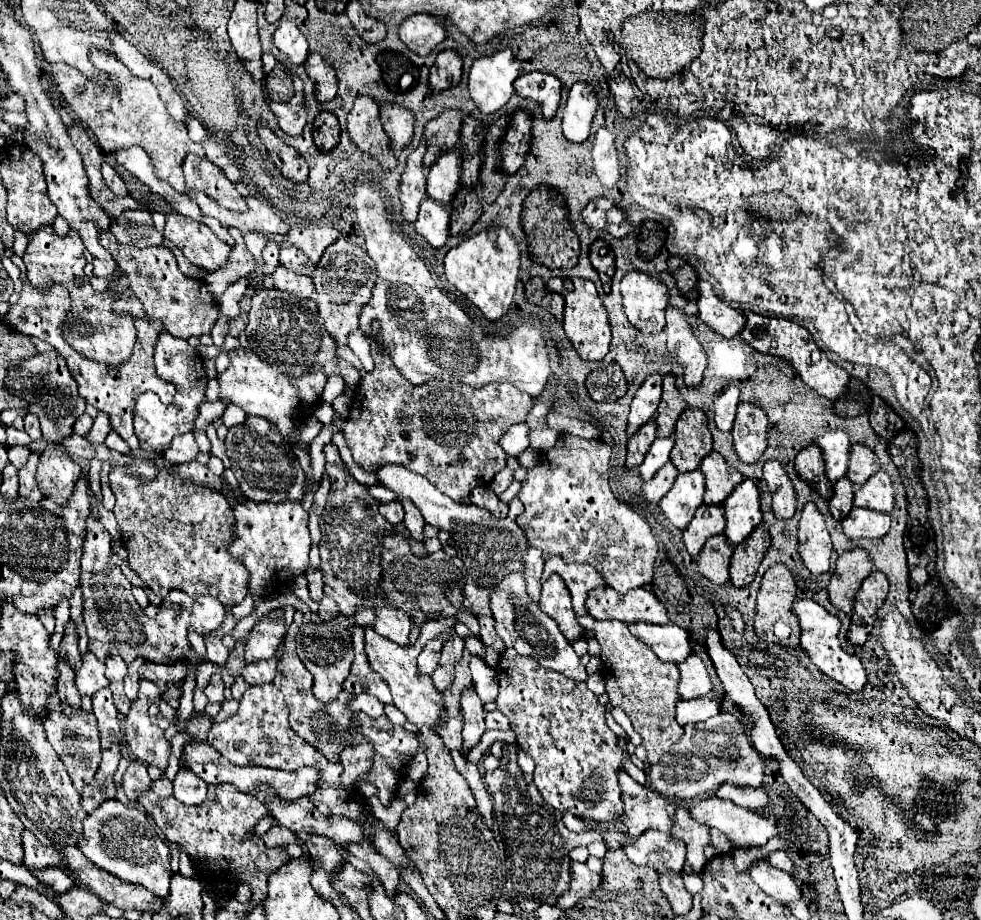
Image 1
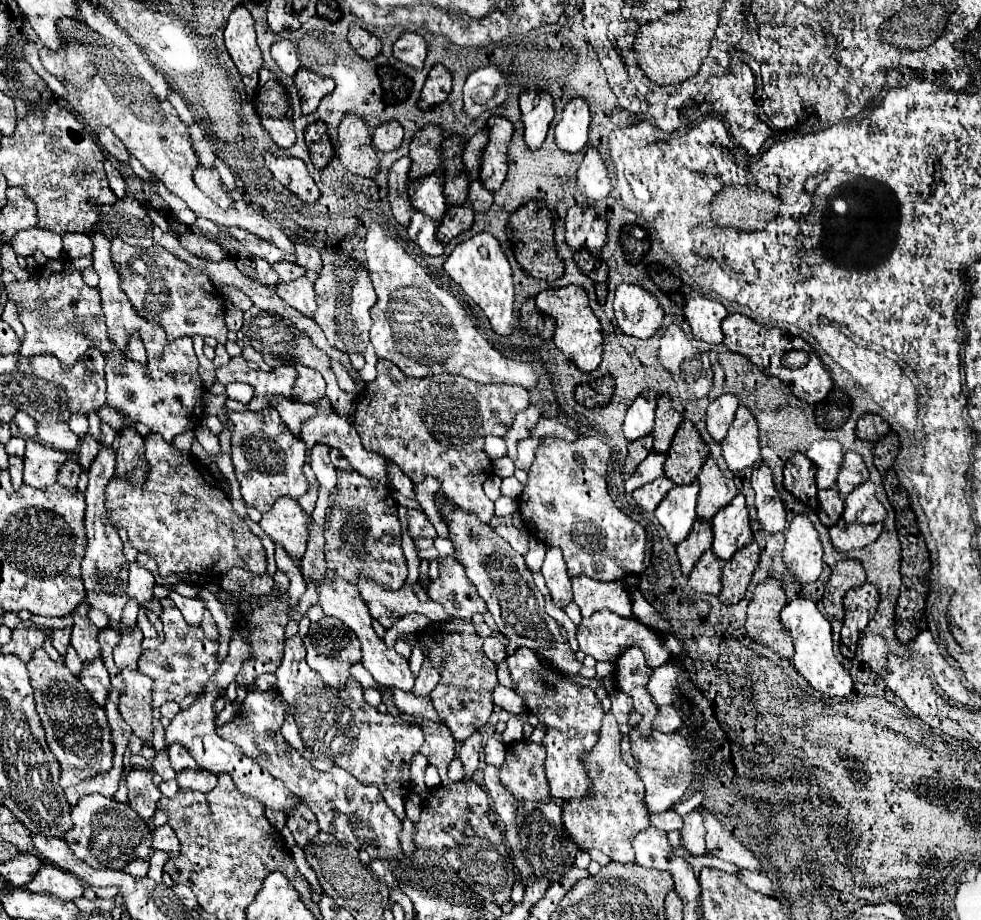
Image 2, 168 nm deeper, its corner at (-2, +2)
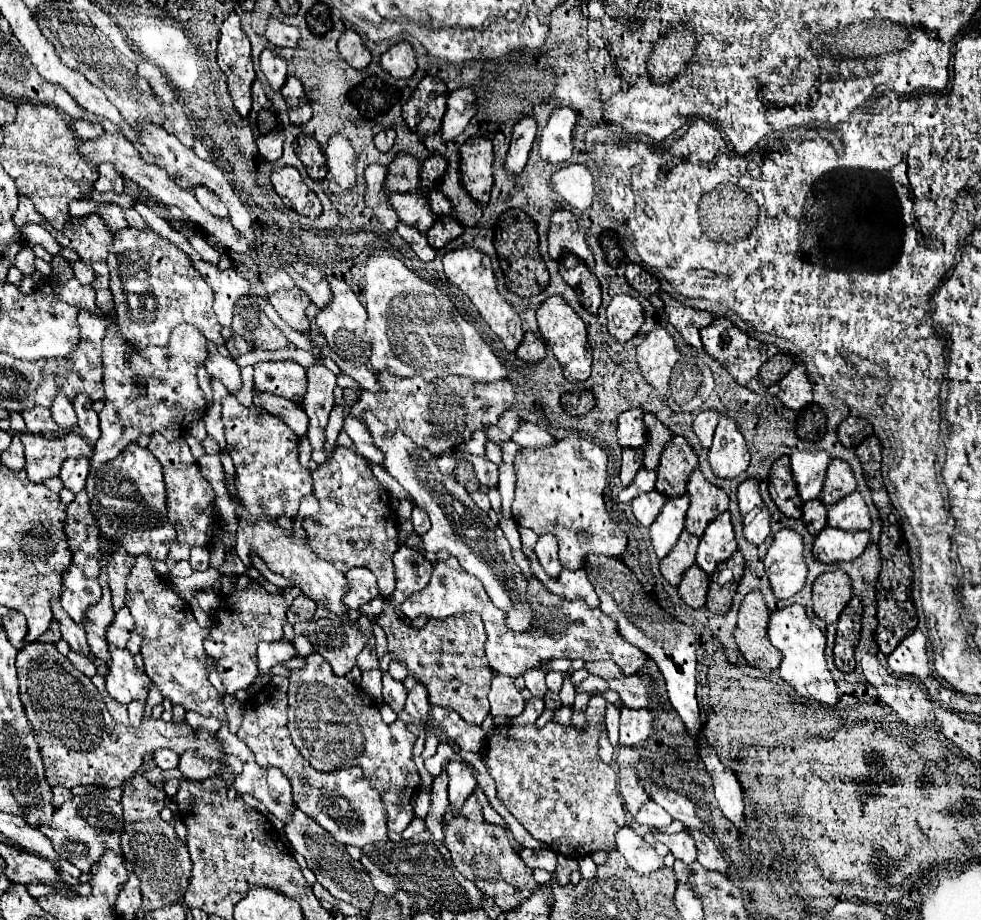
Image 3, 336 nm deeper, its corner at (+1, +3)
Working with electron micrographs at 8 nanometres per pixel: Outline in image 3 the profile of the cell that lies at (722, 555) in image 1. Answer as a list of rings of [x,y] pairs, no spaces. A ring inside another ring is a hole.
[[[697,565],[689,567],[689,571],[683,575],[683,581],[679,583],[677,591],[679,597],[693,609],[701,609],[705,605],[705,595],[709,587],[709,575],[703,573]]]

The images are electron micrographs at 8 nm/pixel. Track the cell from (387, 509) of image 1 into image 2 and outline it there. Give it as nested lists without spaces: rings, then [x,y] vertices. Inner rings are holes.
[[[408,510],[406,518],[408,518],[408,536],[412,540],[418,540],[418,538],[432,538],[434,540],[436,538],[436,530],[422,510]]]

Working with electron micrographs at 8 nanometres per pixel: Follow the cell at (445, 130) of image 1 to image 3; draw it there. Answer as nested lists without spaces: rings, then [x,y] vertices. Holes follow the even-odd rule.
[[[399,153],[387,165],[387,179],[385,179],[385,193],[413,193],[419,187],[419,167],[421,161],[409,153]]]

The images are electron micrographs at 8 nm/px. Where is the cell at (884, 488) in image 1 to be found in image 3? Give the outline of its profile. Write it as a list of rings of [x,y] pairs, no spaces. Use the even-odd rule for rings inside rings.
[[[853,491],[839,503],[831,505],[827,509],[827,525],[843,531],[867,531],[871,527],[871,519],[863,497]]]

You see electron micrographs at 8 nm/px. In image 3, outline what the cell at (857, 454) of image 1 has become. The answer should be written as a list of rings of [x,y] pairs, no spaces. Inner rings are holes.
[[[833,459],[827,467],[825,485],[823,485],[821,495],[819,495],[821,503],[833,505],[853,491],[855,491],[855,477],[851,473],[851,467],[847,463],[843,463],[841,459]]]

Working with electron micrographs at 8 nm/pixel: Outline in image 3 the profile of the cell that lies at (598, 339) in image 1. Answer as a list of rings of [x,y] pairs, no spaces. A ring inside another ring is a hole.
[[[549,297],[539,309],[537,309],[537,323],[539,323],[539,333],[547,347],[553,351],[555,359],[559,361],[563,375],[567,381],[577,383],[585,381],[591,375],[591,347],[587,343],[587,331],[579,315],[559,297]]]

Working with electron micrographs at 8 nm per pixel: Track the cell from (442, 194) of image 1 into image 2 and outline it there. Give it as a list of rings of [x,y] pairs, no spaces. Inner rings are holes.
[[[442,172],[412,180],[410,196],[414,210],[424,212],[432,220],[440,220],[446,212],[446,198],[442,196]]]

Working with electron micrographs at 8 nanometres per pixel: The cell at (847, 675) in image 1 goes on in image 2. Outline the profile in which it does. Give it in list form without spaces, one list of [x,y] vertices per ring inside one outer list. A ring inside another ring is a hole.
[[[796,598],[790,600],[784,610],[780,612],[782,624],[786,626],[786,630],[792,634],[794,640],[794,666],[796,670],[810,682],[810,686],[814,686],[816,690],[820,690],[822,694],[828,696],[848,696],[852,692],[852,676],[850,672],[840,664],[840,660],[836,658],[834,650],[832,650],[832,628],[830,622],[822,616],[822,612],[816,608],[816,604],[808,598]]]

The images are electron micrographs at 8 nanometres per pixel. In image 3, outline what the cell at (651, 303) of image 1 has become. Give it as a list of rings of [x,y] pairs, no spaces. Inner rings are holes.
[[[615,295],[607,307],[607,329],[615,341],[623,343],[637,335],[643,325],[643,309],[631,295]]]

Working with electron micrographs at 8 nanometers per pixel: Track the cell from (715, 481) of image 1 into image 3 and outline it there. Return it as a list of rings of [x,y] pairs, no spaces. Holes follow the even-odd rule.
[[[699,469],[689,477],[687,495],[689,495],[689,509],[687,509],[685,529],[689,533],[701,537],[705,533],[707,525],[717,515],[727,511],[729,497],[721,487],[709,483]]]

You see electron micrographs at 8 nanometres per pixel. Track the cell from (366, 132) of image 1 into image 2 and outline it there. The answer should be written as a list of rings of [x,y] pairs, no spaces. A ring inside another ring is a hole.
[[[346,114],[340,122],[338,154],[350,172],[366,178],[374,178],[378,174],[378,152],[372,144],[370,126],[362,120],[362,116]]]

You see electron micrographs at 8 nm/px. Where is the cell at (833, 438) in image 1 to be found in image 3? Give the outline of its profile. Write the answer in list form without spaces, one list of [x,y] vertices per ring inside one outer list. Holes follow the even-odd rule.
[[[799,451],[791,455],[793,481],[803,503],[819,497],[829,461],[831,457],[825,451]]]

